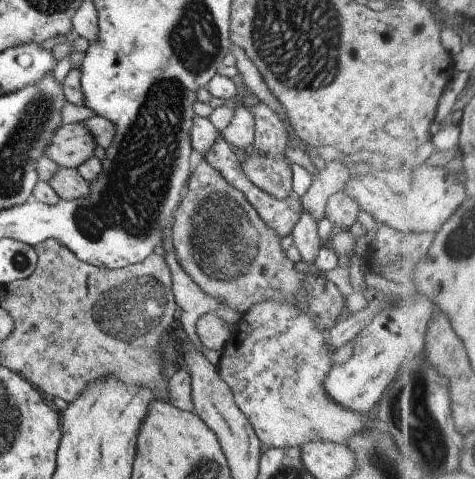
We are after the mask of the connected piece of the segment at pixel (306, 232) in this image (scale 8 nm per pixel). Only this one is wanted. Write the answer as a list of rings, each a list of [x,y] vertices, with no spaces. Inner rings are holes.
[[[302,210],[296,225],[292,228],[293,244],[300,253],[300,261],[313,263],[316,259],[317,251],[322,244],[316,233],[316,224],[317,221],[310,212]]]

